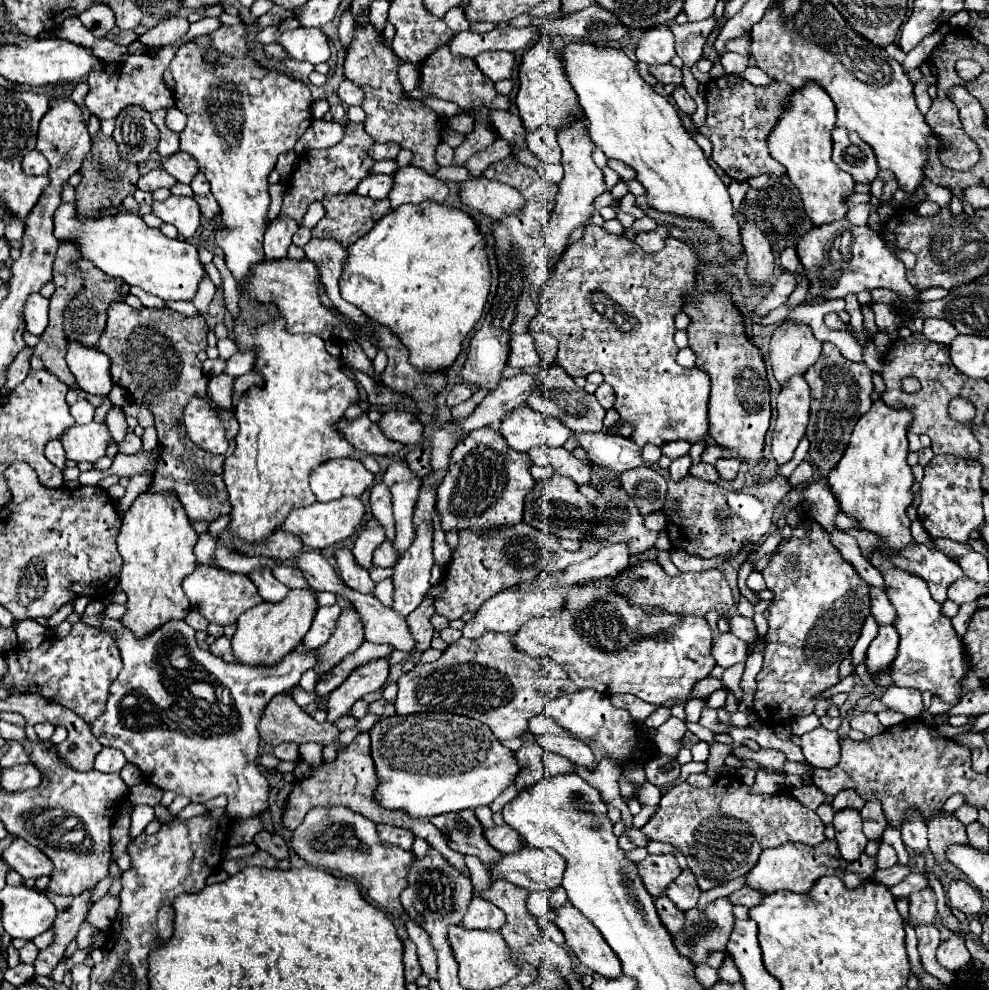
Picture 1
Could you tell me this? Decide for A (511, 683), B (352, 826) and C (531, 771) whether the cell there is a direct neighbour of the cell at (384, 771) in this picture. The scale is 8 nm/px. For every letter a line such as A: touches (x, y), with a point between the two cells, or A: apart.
A: touches (454, 713)
B: apart
C: touches (519, 765)

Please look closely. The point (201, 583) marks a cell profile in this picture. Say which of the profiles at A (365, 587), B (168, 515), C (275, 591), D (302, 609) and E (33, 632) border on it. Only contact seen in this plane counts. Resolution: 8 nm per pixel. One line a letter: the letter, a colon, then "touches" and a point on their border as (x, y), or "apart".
A: apart
B: touches (183, 588)
C: touches (256, 587)
D: touches (248, 610)
E: apart

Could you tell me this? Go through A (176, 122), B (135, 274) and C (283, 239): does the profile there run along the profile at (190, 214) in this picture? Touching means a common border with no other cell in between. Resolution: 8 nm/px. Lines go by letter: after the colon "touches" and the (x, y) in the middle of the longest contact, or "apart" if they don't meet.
A: apart
B: touches (186, 238)
C: apart

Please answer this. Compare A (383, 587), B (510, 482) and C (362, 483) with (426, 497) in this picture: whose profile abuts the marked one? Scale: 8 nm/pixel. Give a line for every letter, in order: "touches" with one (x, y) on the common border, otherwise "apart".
A: touches (392, 592)
B: touches (436, 500)
C: apart

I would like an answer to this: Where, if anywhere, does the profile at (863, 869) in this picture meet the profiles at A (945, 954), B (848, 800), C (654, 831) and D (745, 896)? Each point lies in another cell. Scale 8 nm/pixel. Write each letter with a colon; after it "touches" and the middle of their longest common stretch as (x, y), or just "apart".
A: apart
B: apart
C: touches (781, 845)
D: touches (756, 888)

